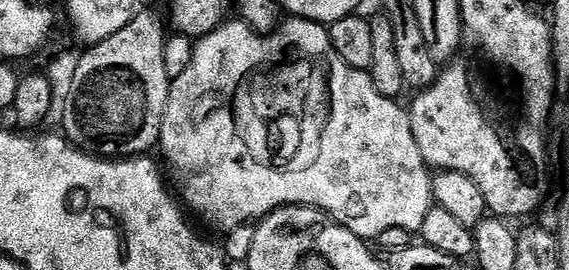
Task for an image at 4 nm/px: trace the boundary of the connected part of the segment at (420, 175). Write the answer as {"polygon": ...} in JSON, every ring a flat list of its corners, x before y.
{"polygon":[[291,16,283,20,276,32,265,37,252,31,252,27,248,27,243,21,230,19,225,25,212,31,212,35,197,38,192,63,188,63,184,75,171,80,168,107,162,120,160,150,162,149,163,155,166,156,165,168,171,169,168,177,172,182,173,192,180,198,181,204,191,214,194,212,204,224,219,229,219,234,222,235,241,225,257,223,268,214,283,209,285,205,307,205,324,211,337,225,344,226,348,231,352,231,352,235,363,239,378,237,389,229,418,231,421,230,425,216,432,208,432,173,420,155,420,147,416,147,416,139,410,126,410,114,398,104,395,98,385,97,380,95,380,91,376,91,376,83,372,83,367,70,348,67,348,63,344,63,344,59,336,55,336,47,332,47,330,30,325,24,307,21,304,17]]}

